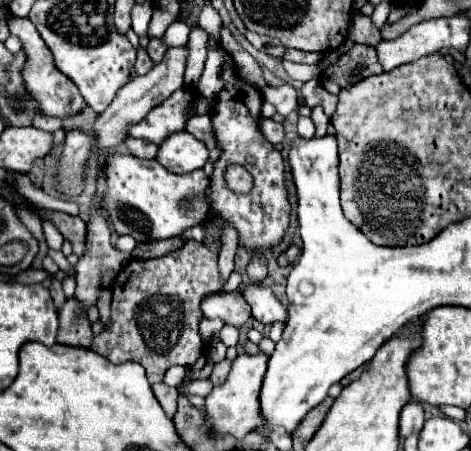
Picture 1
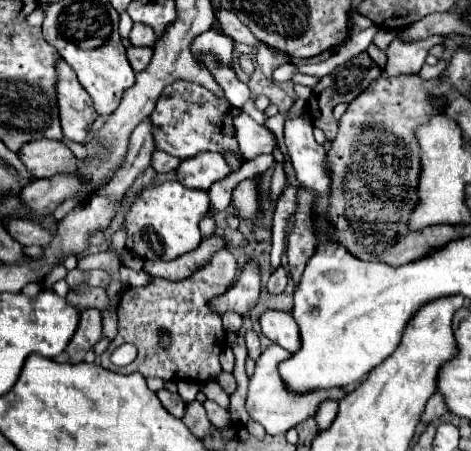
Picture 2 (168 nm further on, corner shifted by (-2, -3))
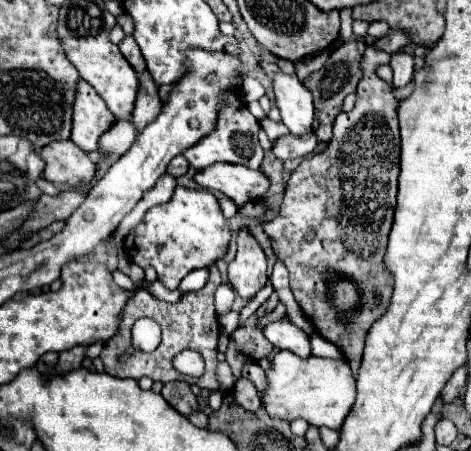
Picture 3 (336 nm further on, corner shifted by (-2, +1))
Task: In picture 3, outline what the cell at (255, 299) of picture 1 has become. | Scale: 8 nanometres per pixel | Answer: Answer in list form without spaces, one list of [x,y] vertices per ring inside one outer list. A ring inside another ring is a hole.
[[[287,318],[265,326],[263,334],[279,350],[291,350],[297,356],[309,356],[311,354],[309,336],[301,328],[291,324]]]

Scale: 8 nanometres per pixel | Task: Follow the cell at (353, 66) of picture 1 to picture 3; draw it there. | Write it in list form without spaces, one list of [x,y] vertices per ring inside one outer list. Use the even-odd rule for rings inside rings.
[[[353,40],[353,42],[343,42],[337,50],[331,52],[331,56],[327,58],[325,66],[317,72],[313,72],[307,80],[305,86],[309,88],[309,92],[313,94],[315,100],[315,124],[313,130],[319,138],[319,142],[329,142],[333,136],[333,122],[337,118],[337,114],[341,112],[341,104],[343,98],[351,92],[355,92],[363,72],[361,72],[361,58],[365,52],[365,42],[361,40]]]

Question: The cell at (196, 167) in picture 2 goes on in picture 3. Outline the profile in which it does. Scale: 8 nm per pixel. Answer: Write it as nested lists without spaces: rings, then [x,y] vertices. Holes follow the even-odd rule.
[[[211,164],[211,168],[205,168],[205,170],[199,170],[193,180],[203,186],[203,188],[209,188],[209,190],[219,190],[223,192],[225,196],[229,196],[231,200],[237,202],[237,206],[243,206],[245,202],[249,200],[255,200],[255,198],[261,198],[265,194],[265,190],[269,188],[269,180],[265,174],[261,174],[259,170],[249,170],[249,168],[243,168],[239,164]]]

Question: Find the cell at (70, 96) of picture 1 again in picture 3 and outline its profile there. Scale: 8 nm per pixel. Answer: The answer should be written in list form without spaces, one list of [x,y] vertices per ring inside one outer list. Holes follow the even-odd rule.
[[[79,80],[73,104],[71,140],[85,152],[99,150],[97,140],[103,132],[107,132],[111,120],[115,120],[115,116],[109,112],[103,98],[99,98],[85,80]]]

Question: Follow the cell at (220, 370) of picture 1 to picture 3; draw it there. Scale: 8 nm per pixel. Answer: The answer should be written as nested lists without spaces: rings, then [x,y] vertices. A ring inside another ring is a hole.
[[[239,378],[235,382],[235,388],[233,388],[233,398],[239,406],[247,408],[249,412],[257,412],[259,406],[261,406],[261,400],[259,400],[259,392],[255,388],[255,384],[247,378]]]

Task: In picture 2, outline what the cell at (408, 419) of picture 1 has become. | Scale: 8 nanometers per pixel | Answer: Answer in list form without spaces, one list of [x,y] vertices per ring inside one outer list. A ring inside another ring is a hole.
[[[435,392],[435,394],[431,396],[431,400],[427,402],[427,408],[425,408],[425,412],[423,412],[421,422],[437,420],[437,418],[441,418],[445,412],[447,412],[447,406],[443,404],[443,396],[439,396],[439,392]]]

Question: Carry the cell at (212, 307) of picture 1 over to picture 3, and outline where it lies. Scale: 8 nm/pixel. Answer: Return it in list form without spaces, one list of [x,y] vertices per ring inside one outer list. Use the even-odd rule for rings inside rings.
[[[245,228],[237,236],[237,254],[229,264],[229,282],[243,300],[251,300],[267,282],[267,262],[261,246]]]

